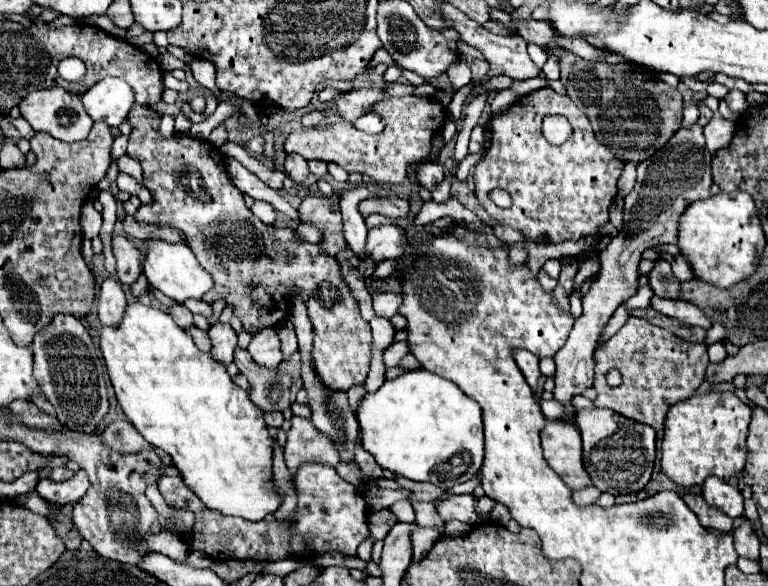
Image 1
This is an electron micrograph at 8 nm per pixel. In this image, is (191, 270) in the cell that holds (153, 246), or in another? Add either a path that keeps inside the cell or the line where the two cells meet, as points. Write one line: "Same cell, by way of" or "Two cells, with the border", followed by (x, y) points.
Same cell, by way of (171, 258)

